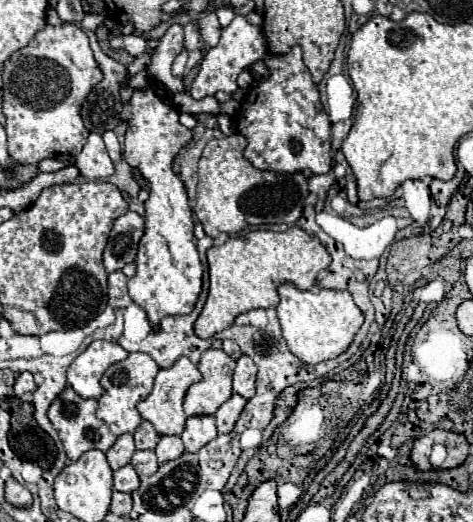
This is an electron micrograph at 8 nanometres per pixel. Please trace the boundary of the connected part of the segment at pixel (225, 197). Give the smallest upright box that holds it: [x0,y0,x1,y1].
[194,133,308,237]

